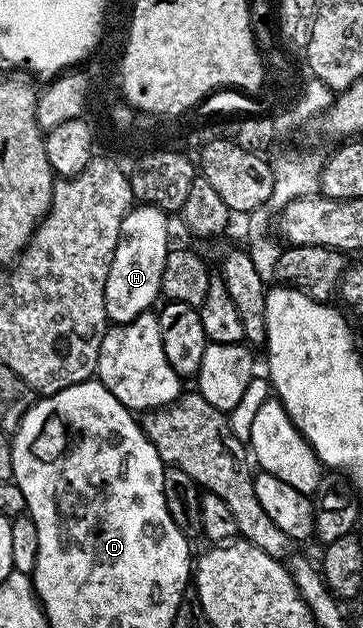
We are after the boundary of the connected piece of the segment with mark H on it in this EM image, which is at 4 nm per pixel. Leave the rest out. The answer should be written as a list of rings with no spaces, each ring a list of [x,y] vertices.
[[[138,203],[129,209],[119,230],[119,242],[111,266],[107,270],[105,287],[105,318],[110,325],[126,324],[139,314],[150,311],[161,296],[163,266],[171,247],[169,220],[162,208]]]

